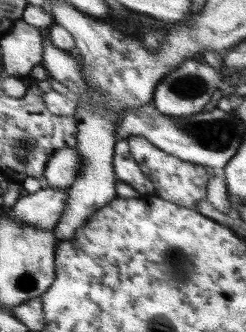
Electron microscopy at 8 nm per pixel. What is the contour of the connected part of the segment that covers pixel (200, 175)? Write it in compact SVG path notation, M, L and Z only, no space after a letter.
M130 136L126 139L130 148L131 158L135 162L149 168L149 180L155 185L155 194L163 200L169 200L173 204L185 206L191 210L196 209L195 204L205 200L207 196L207 185L210 179L209 173L201 164L185 162L176 156L163 152L160 148L153 146L142 136Z

